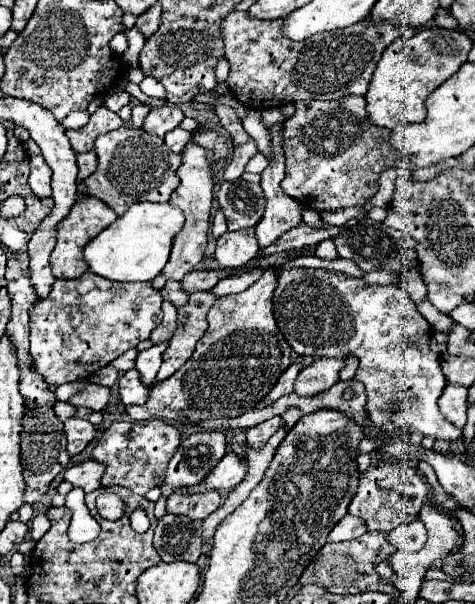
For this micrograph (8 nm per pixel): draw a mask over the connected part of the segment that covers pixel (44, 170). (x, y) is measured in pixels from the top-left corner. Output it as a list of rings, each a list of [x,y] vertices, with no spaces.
[[[40,154],[38,156],[32,156],[30,158],[30,178],[28,178],[28,184],[30,184],[30,188],[32,188],[32,192],[36,196],[48,198],[52,194],[50,176],[52,176],[52,170],[44,162],[44,158]]]

